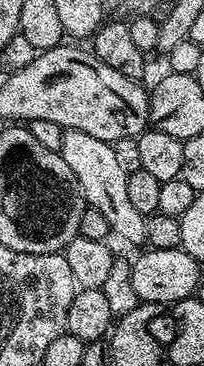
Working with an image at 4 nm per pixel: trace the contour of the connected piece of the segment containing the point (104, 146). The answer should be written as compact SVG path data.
M65 132L61 143L61 157L67 166L71 166L71 174L81 187L88 207L103 210L109 223L110 233L114 237L122 236L133 244L145 244L149 239L149 226L146 213L135 210L135 202L131 202L131 194L127 194L127 178L129 172L121 165L117 152L112 143L99 138L91 138L91 134L82 132Z

